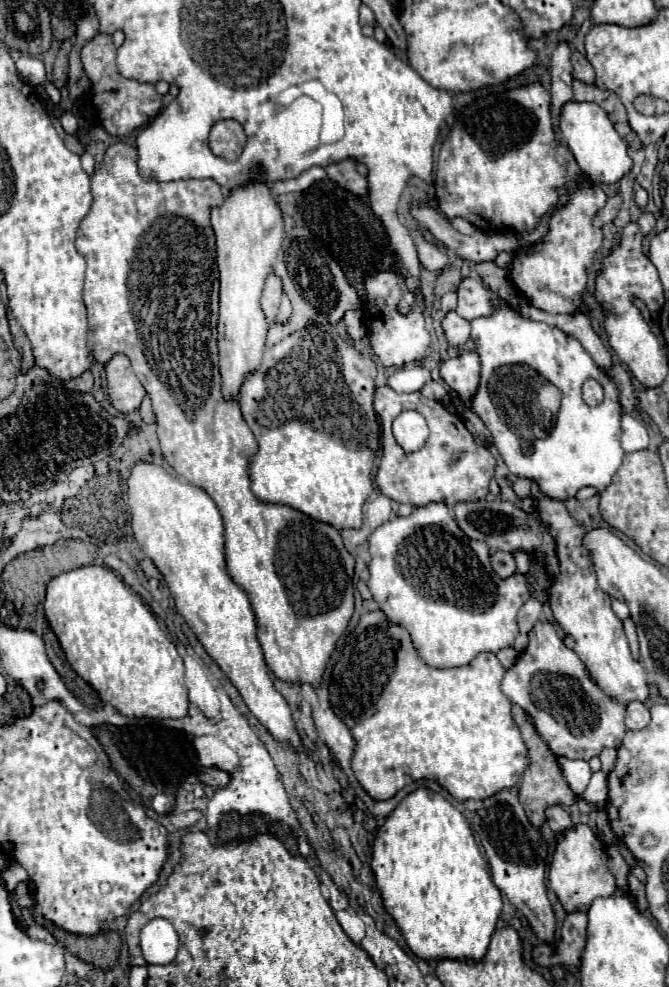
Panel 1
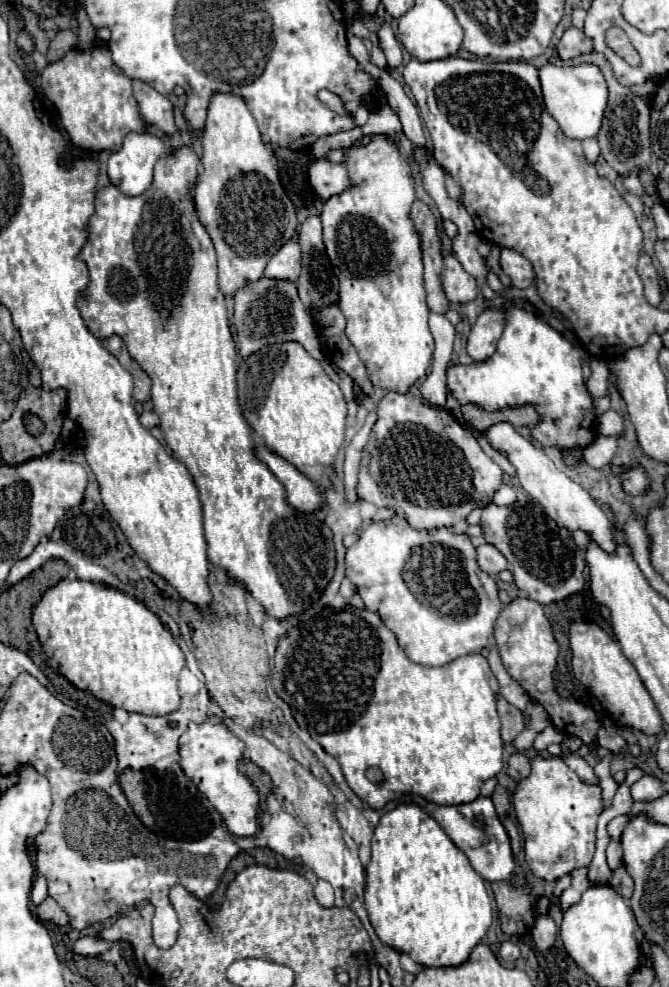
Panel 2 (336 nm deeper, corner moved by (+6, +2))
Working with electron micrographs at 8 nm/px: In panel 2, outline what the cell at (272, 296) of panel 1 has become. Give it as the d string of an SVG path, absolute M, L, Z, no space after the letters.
M289 240L267 264L265 276L267 278L281 278L281 280L297 280L301 272L301 248L297 240Z

